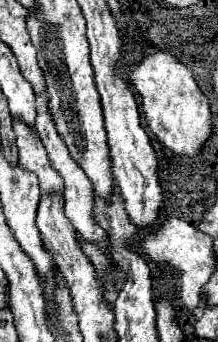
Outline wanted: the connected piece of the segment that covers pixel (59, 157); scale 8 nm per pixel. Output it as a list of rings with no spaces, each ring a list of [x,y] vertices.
[[[37,95],[37,119],[35,119],[35,129],[39,131],[41,141],[43,141],[43,145],[47,147],[47,153],[49,153],[49,159],[51,159],[53,167],[61,173],[61,177],[63,177],[63,181],[65,181],[65,195],[63,195],[63,199],[65,199],[65,215],[67,215],[67,219],[73,223],[73,227],[77,229],[77,233],[83,235],[83,239],[87,239],[87,241],[91,241],[91,243],[97,243],[97,245],[105,251],[105,249],[107,249],[107,237],[105,237],[103,229],[99,229],[99,225],[95,225],[95,221],[93,221],[93,197],[95,197],[95,195],[93,195],[93,183],[91,183],[89,177],[83,173],[83,169],[71,159],[67,147],[63,145],[63,139],[57,135],[55,123],[53,123],[51,113],[49,113],[49,109],[47,109],[47,97],[43,97],[43,95]]]

